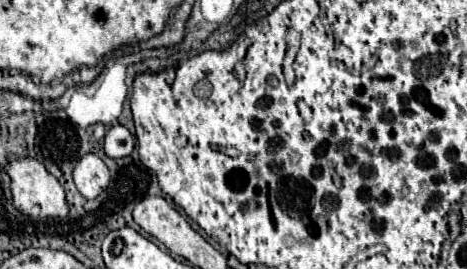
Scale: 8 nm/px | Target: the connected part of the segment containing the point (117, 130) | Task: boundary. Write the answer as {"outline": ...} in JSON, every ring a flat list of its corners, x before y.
{"outline":[[113,125,107,135,105,135,105,155,111,159,119,159,119,157,127,157,135,147,135,139,129,133,129,129,125,125]]}

